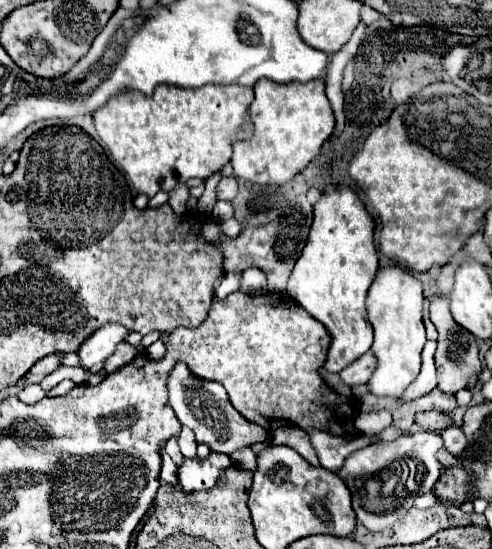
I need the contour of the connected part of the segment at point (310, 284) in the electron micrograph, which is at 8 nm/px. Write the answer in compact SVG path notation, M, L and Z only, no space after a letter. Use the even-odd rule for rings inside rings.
M336 186L334 192L322 194L322 198L314 204L314 222L310 228L308 242L290 274L288 280L288 294L302 306L306 312L310 312L316 320L320 320L330 336L332 344L328 350L328 360L324 368L331 373L339 373L344 366L352 364L356 358L360 358L370 346L372 346L372 326L366 318L364 300L368 294L368 288L378 272L378 252L374 244L374 218L366 212L362 200L350 186Z

